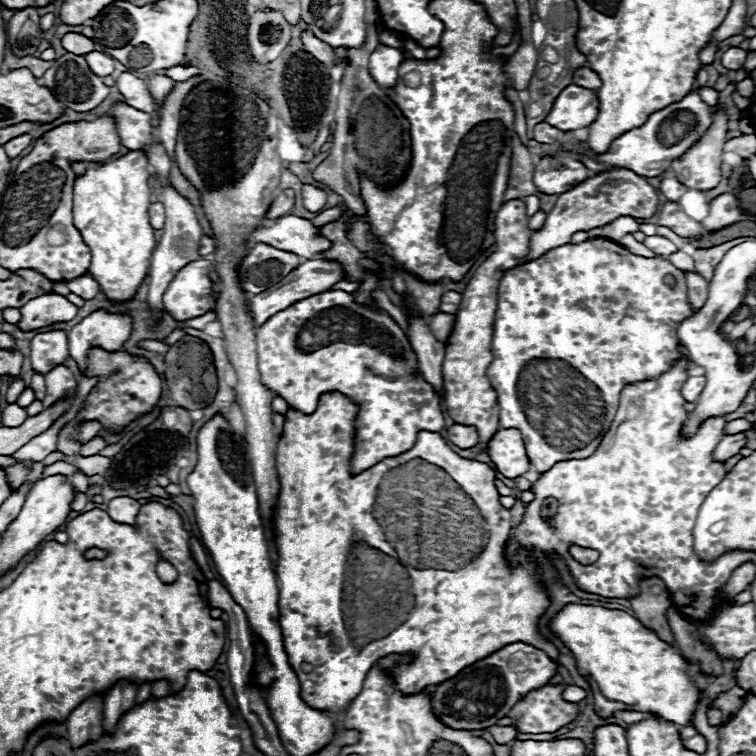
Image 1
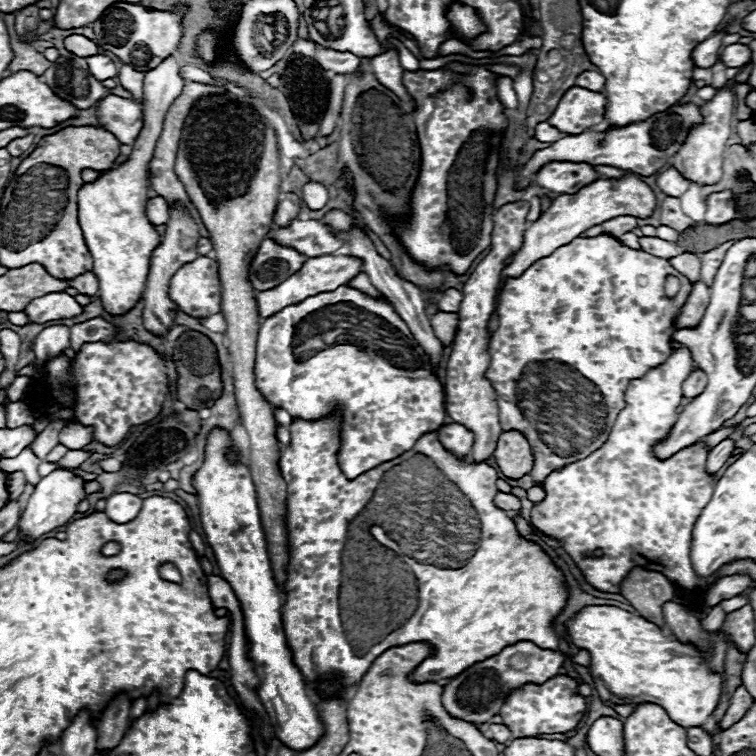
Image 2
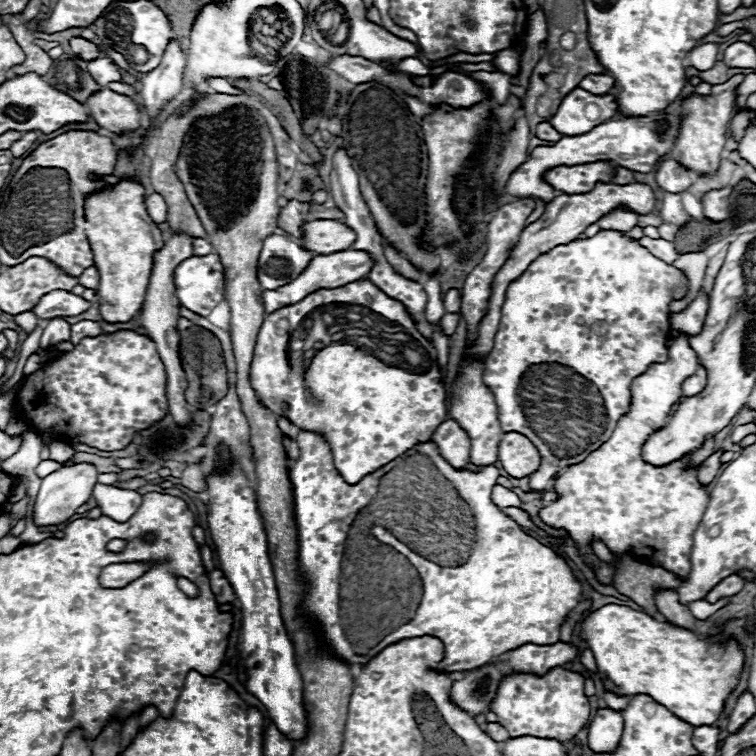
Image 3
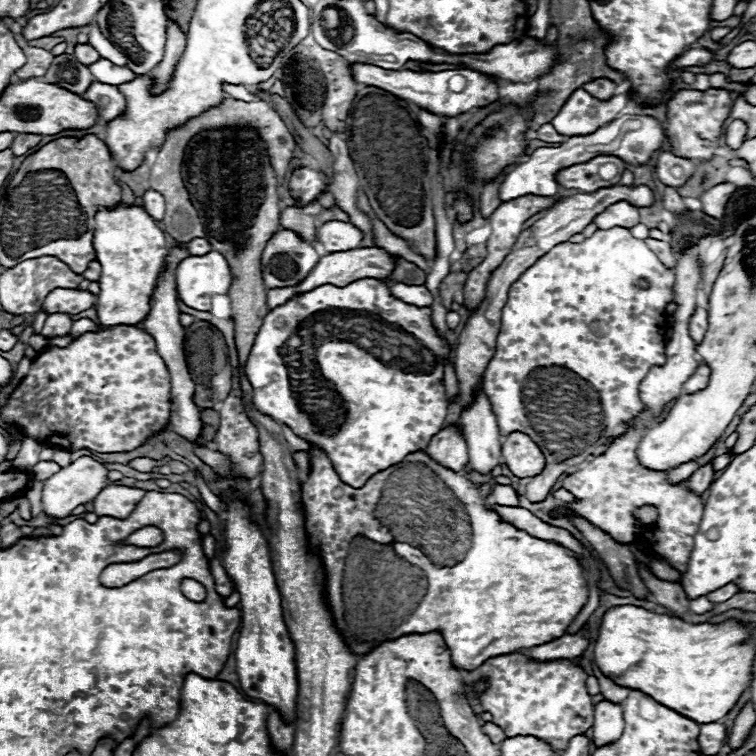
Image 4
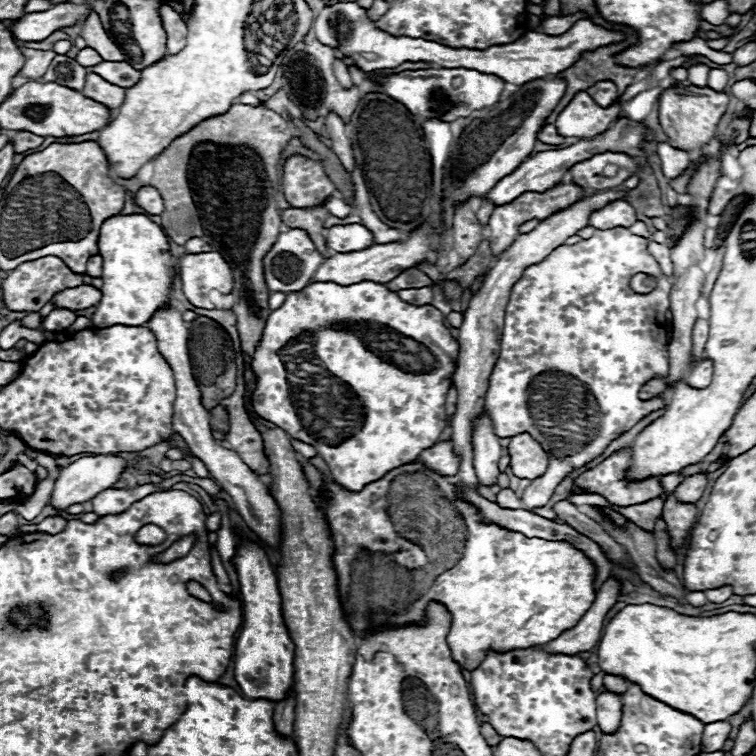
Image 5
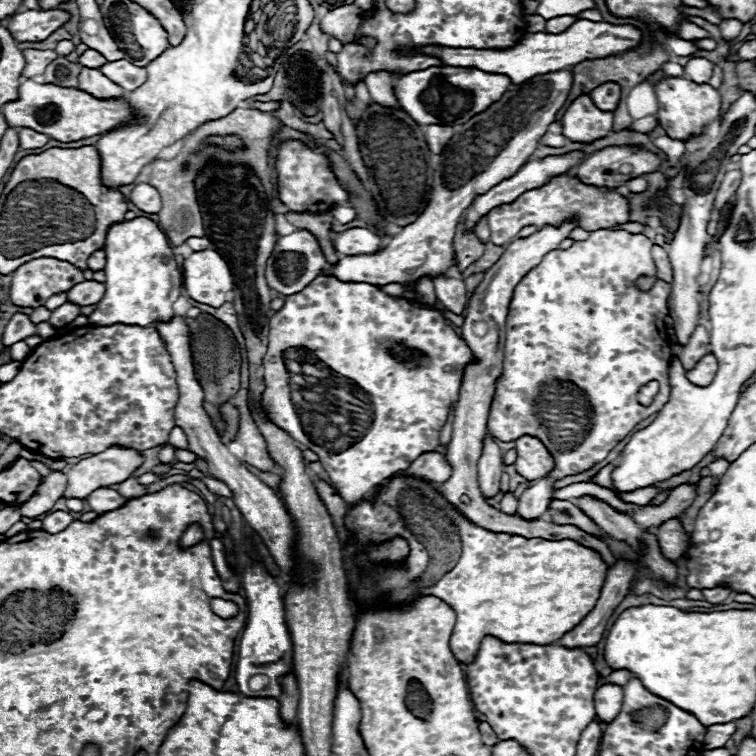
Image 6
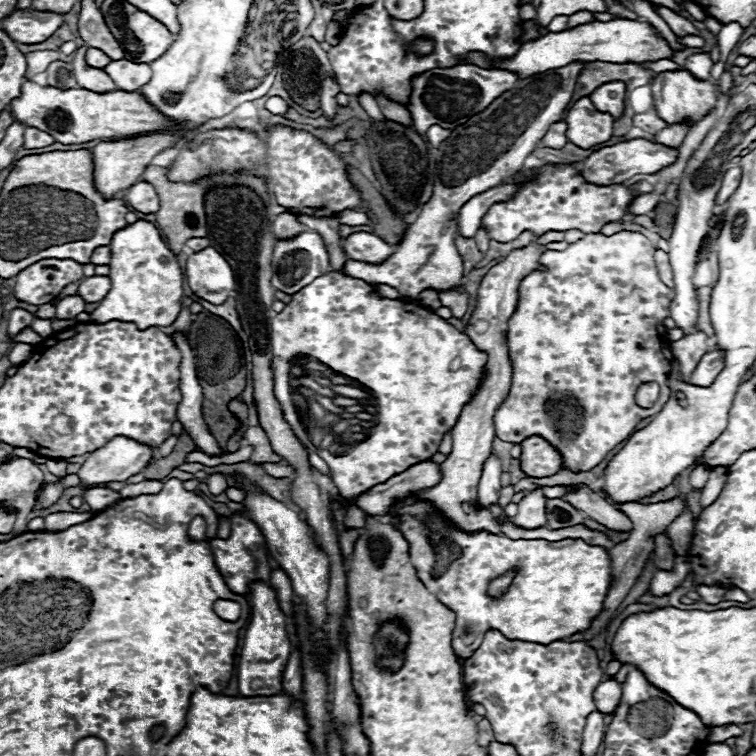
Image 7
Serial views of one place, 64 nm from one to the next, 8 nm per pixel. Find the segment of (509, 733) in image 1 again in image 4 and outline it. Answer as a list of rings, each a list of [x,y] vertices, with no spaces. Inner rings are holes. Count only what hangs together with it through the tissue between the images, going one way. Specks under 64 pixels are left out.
[[[486,722],[486,724],[482,726],[482,732],[484,732],[494,744],[500,744],[500,742],[506,738],[506,734],[502,732],[502,728],[498,728],[498,726],[492,724],[492,722]]]

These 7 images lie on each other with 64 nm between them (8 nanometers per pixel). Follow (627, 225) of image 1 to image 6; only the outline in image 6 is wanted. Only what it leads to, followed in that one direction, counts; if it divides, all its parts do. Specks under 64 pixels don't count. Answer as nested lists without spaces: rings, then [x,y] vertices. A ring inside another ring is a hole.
[[[560,174],[552,176],[540,188],[532,188],[520,194],[512,204],[500,204],[488,212],[488,226],[490,226],[490,242],[498,246],[510,244],[516,234],[524,226],[560,226],[564,220],[578,220],[578,226],[592,232],[610,228],[616,224],[628,222],[628,198],[614,192],[614,190],[600,190],[596,186],[588,186],[580,182],[576,176]]]

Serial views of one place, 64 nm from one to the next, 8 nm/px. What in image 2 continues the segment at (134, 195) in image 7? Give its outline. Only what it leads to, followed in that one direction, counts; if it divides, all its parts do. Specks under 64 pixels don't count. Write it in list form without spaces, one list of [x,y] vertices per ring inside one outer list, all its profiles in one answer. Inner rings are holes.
[[[162,196],[150,198],[146,202],[146,212],[148,212],[148,218],[150,218],[150,222],[154,226],[168,222],[168,204],[166,204],[166,200]]]

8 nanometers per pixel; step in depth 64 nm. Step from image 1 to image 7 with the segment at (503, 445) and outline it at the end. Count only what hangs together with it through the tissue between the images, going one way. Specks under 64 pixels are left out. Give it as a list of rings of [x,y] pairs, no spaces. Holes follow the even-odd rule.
[[[532,436],[522,442],[522,470],[526,476],[532,478],[544,478],[544,476],[554,476],[562,468],[562,454],[546,442],[542,436]]]

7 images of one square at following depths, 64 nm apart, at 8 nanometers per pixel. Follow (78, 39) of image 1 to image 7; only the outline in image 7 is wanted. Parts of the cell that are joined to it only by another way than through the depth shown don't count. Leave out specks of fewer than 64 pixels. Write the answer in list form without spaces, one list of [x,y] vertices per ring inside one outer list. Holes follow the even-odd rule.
[[[88,48],[88,52],[86,52],[86,62],[88,62],[90,66],[94,66],[94,68],[104,68],[104,66],[110,64],[110,58],[108,58],[102,50],[98,50],[98,48]]]

